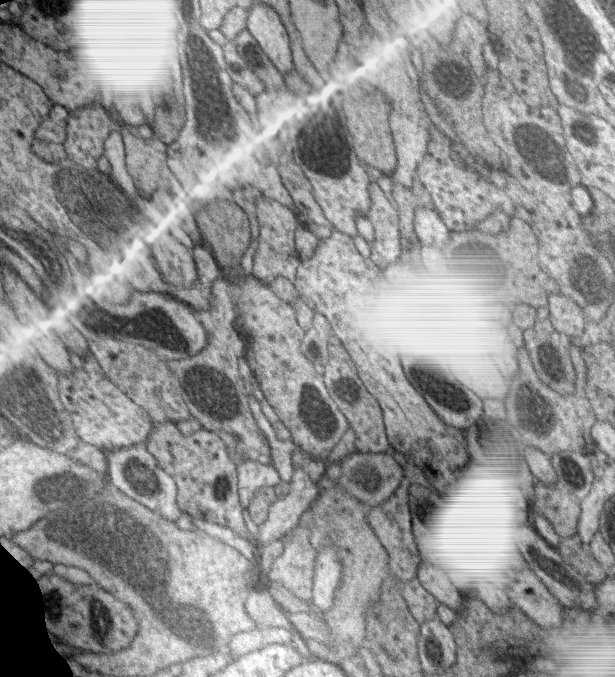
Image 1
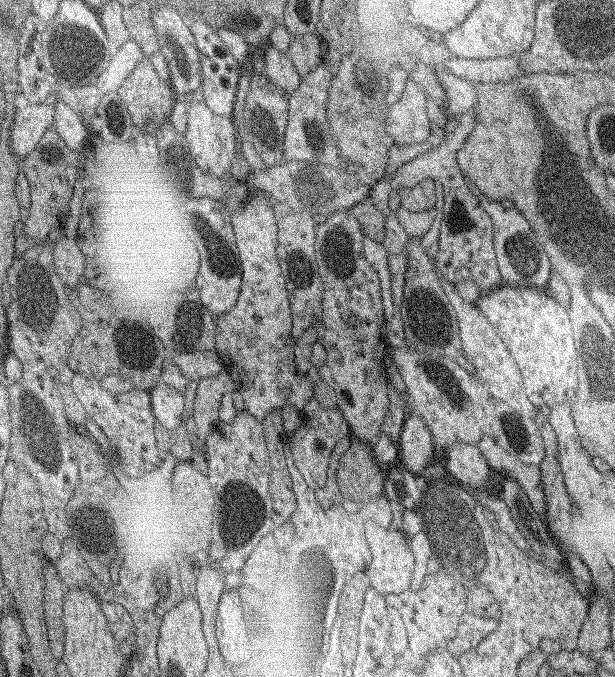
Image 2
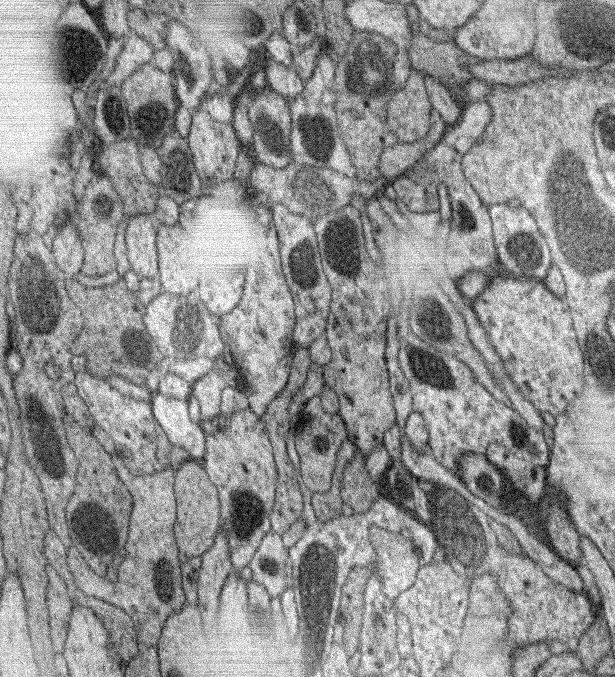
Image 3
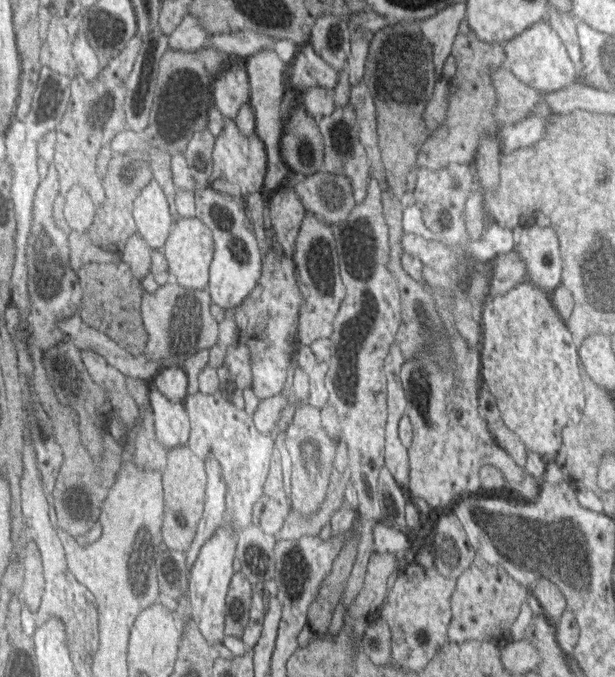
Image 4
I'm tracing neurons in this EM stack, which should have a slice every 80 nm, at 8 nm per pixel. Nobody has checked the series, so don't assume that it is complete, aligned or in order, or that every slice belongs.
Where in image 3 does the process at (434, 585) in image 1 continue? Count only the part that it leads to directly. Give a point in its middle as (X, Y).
(284, 80)

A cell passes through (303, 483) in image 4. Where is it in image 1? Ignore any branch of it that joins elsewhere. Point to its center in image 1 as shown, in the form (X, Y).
(276, 255)

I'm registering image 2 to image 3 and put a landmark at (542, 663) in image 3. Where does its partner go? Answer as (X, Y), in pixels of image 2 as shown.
(542, 663)

